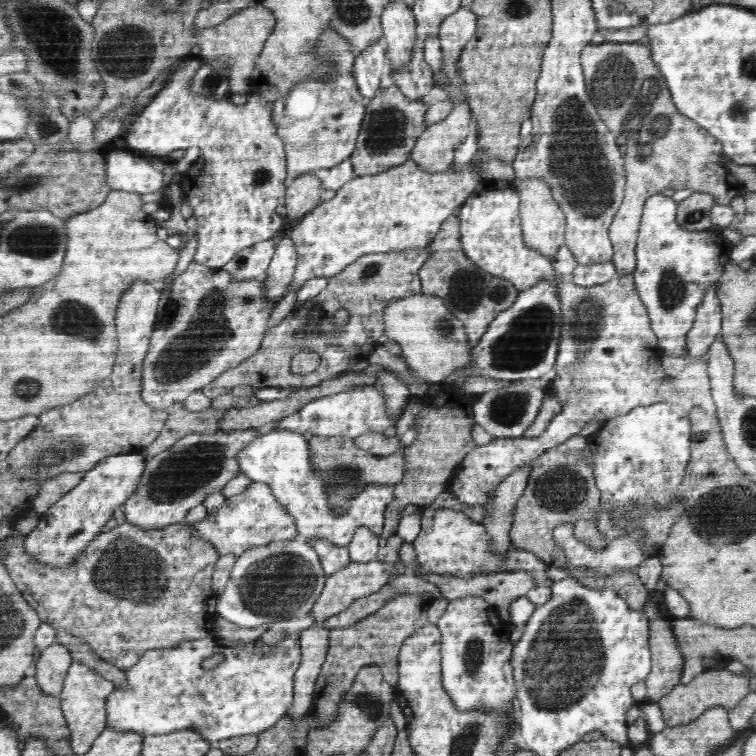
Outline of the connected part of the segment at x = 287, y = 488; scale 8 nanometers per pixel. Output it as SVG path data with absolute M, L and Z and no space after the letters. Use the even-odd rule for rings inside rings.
M274 429L248 442L238 454L238 466L253 482L264 482L271 487L272 495L286 508L294 519L299 538L312 540L323 538L336 546L350 544L358 526L367 526L380 537L385 523L386 508L394 498L395 488L388 485L370 485L363 488L356 498L350 501L347 511L336 513L328 503L327 487L324 479L316 473L310 463L308 436L300 433Z

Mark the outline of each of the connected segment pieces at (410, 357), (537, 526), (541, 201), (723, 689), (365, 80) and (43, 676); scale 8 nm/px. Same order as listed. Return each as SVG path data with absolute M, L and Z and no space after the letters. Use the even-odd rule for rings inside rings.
M414 294L408 298L396 298L384 310L385 334L401 347L401 357L408 363L410 372L428 383L440 384L460 368L470 366L473 359L464 323L458 320L440 297Z
M574 435L566 442L546 450L533 460L525 473L529 477L528 484L518 499L509 532L513 544L534 553L550 567L567 565L564 549L554 542L552 536L560 524L575 524L575 539L597 551L607 545L604 535L593 523L599 511L601 495L593 477L593 456L588 450L586 438Z
M539 178L514 180L512 184L520 193L519 214L526 247L532 249L532 251L538 251L540 255L544 255L548 260L551 260L558 253L558 250L565 245L566 220L564 212L560 210L558 203L554 202L548 185Z
M725 668L706 670L702 674L698 674L688 684L679 682L657 704L662 709L662 717L664 717L666 729L672 729L674 726L687 726L690 722L696 721L700 714L712 709L714 706L723 707L727 713L730 713L749 692L749 686L745 683L743 674L732 674Z
M376 41L368 45L360 54L355 55L353 62L353 77L355 78L360 94L368 103L380 91L380 76L386 64L386 50L382 42Z
M56 641L40 652L34 676L45 696L59 697L72 662L68 649Z

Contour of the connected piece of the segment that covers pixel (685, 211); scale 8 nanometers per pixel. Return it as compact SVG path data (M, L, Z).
M694 192L687 199L678 202L676 223L684 230L706 230L712 228L710 210L716 206L713 194Z

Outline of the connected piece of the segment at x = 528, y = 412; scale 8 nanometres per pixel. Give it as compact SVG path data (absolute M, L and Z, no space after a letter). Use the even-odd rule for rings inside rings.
M532 379L510 381L507 385L478 396L472 407L475 422L496 438L522 437L536 418L546 396L544 388L533 386L531 382Z

